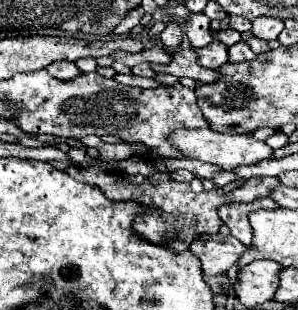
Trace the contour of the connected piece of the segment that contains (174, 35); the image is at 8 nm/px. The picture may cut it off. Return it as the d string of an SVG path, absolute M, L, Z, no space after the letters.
M167 22L167 26L165 26L165 30L161 32L161 42L163 42L163 46L165 48L177 48L179 44L181 44L181 40L183 40L183 30L181 30L181 26L177 24L177 22Z

